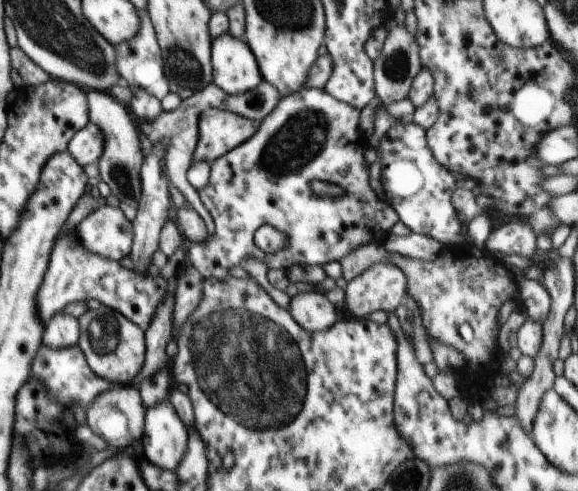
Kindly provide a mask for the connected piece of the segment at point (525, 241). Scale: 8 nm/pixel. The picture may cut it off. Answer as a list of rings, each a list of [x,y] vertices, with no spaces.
[[[511,220],[492,233],[485,241],[489,253],[505,253],[506,255],[521,255],[537,258],[537,235],[524,220]]]

